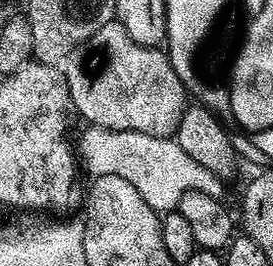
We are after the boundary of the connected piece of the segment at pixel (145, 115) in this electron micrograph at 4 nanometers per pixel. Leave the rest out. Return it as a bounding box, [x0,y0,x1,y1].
[66,20,190,137]

